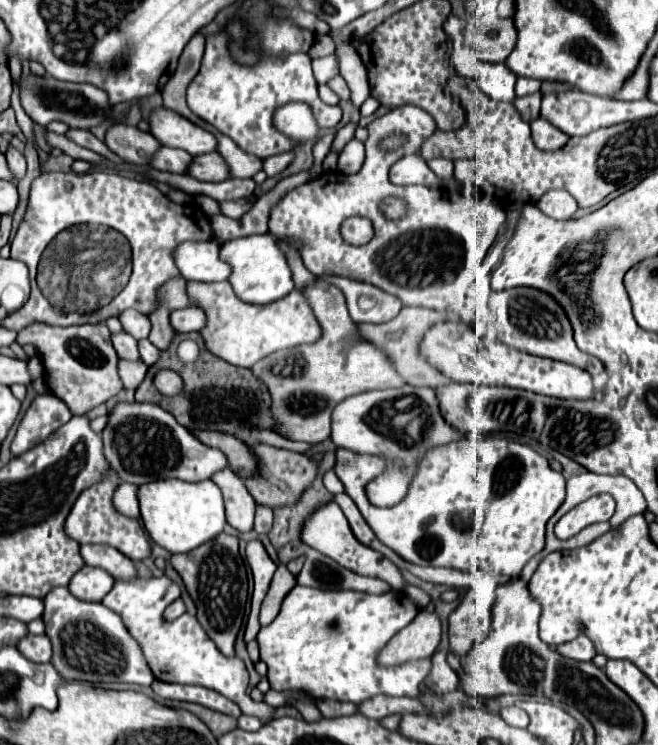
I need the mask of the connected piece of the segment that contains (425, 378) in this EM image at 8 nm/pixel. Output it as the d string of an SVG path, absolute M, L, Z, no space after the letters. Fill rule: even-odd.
M402 308L400 314L384 324L360 324L360 334L374 342L376 346L380 346L398 366L398 372L402 374L402 378L408 384L414 386L430 386L430 388L438 388L438 386L446 386L452 380L446 378L440 370L434 370L430 366L430 362L426 362L426 358L422 358L422 350L418 350L418 342L422 342L424 332L434 324L440 322L440 314L436 310L428 310L428 308Z

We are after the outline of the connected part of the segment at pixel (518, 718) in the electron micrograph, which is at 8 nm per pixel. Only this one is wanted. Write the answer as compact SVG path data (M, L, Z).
M508 706L508 708L502 708L500 712L502 720L510 726L516 726L516 728L526 728L528 726L528 718L526 718L526 712L518 706Z

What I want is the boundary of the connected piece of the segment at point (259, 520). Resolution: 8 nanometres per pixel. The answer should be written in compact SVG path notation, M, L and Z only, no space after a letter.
M258 506L256 508L256 522L254 522L254 530L258 534L268 534L272 530L274 524L274 512L266 506Z

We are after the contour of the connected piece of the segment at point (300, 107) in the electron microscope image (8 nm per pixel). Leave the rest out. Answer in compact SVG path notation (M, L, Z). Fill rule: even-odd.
M290 102L290 104L280 106L274 112L274 126L282 134L286 134L290 140L294 140L298 146L316 142L322 132L310 106L302 102Z

